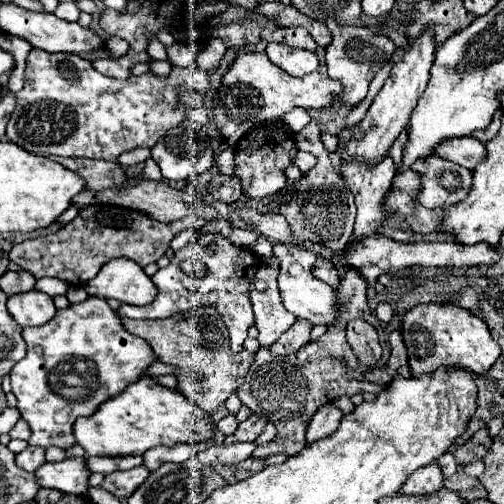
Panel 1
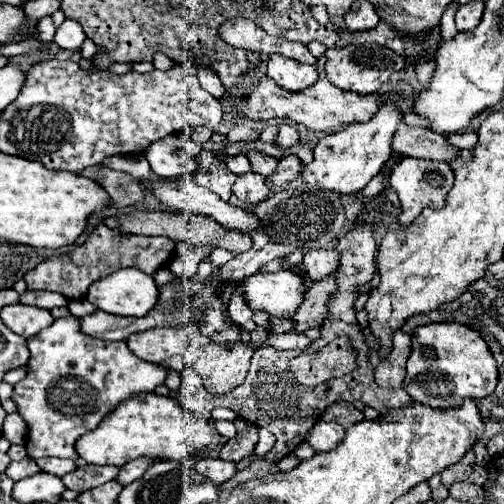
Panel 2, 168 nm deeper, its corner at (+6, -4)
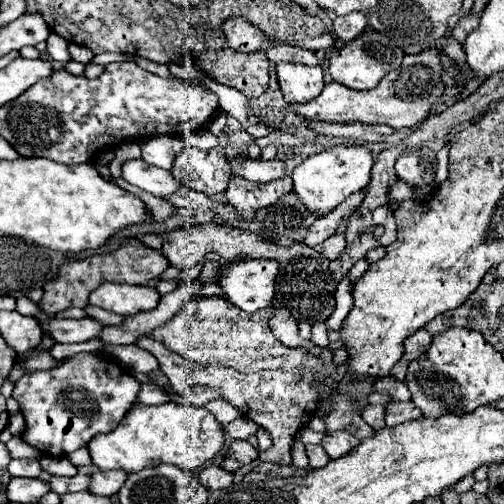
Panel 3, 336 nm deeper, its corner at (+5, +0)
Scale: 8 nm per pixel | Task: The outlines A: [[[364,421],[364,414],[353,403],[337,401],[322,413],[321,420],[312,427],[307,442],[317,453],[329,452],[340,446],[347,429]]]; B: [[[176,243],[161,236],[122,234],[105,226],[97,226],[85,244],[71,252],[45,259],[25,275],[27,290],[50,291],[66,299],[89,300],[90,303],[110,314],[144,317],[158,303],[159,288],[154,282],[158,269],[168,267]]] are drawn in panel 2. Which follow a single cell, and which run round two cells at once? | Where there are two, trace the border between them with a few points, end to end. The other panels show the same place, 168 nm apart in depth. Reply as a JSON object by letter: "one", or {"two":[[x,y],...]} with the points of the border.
{"A":{"two":[[321,420],[335,421],[346,429]]},"B":{"two":[[153,277],[136,267],[123,267],[94,281],[88,287],[85,296]]}}

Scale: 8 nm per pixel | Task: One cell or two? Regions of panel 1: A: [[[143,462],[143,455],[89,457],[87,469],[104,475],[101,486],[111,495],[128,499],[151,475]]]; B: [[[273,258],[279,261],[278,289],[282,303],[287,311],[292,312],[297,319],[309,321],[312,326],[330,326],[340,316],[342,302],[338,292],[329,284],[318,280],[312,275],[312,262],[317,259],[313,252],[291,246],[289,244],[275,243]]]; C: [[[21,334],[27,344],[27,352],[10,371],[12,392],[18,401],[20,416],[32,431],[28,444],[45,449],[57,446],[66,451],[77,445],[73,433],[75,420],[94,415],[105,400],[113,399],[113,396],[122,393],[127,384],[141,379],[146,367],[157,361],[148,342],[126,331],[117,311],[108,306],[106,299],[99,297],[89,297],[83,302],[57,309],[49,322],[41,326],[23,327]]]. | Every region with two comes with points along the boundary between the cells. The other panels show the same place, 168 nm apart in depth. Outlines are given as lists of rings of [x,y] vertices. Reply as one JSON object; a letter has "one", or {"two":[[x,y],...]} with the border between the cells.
{"A":{"two":[[143,463],[130,469],[118,469],[104,475]]},"B":"one","C":"one"}

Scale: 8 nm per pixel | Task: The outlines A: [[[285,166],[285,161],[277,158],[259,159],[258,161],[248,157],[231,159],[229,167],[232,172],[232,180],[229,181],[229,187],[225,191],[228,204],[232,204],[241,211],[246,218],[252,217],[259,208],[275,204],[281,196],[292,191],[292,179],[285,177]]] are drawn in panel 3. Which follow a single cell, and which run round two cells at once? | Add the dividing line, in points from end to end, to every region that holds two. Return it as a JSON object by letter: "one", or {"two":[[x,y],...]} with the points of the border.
{"A":{"two":[[232,177],[240,175],[243,178],[260,183],[285,177]]}}

